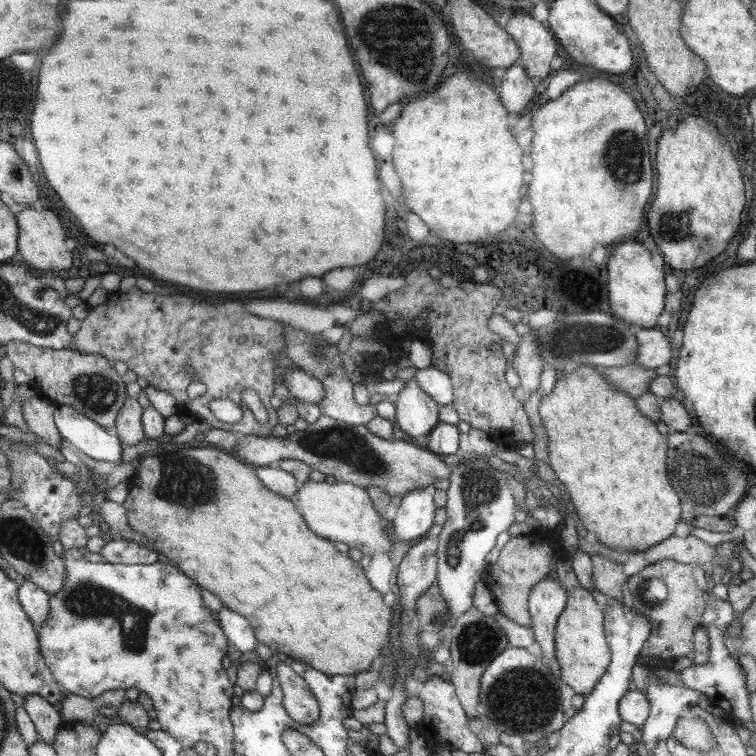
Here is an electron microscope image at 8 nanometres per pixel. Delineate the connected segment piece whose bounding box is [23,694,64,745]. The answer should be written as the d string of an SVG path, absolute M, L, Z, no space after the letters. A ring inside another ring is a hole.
M36 694L24 696L23 707L35 724L40 740L46 745L54 745L58 728L64 722L58 707Z

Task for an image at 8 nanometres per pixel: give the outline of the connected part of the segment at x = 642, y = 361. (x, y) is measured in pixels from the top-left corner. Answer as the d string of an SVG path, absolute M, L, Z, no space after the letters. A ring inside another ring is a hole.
M652 328L635 329L635 338L638 340L636 363L648 369L669 364L672 356L669 334Z

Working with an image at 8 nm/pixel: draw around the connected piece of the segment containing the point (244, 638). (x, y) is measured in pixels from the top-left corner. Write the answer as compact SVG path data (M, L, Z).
M223 606L218 616L219 625L224 629L230 646L236 646L243 653L252 652L256 648L257 638L254 629L238 612Z

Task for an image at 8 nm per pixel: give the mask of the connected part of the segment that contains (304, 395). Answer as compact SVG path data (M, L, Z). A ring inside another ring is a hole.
M286 368L282 377L289 394L297 400L308 404L319 404L324 400L324 384L314 375L300 368L296 370Z

